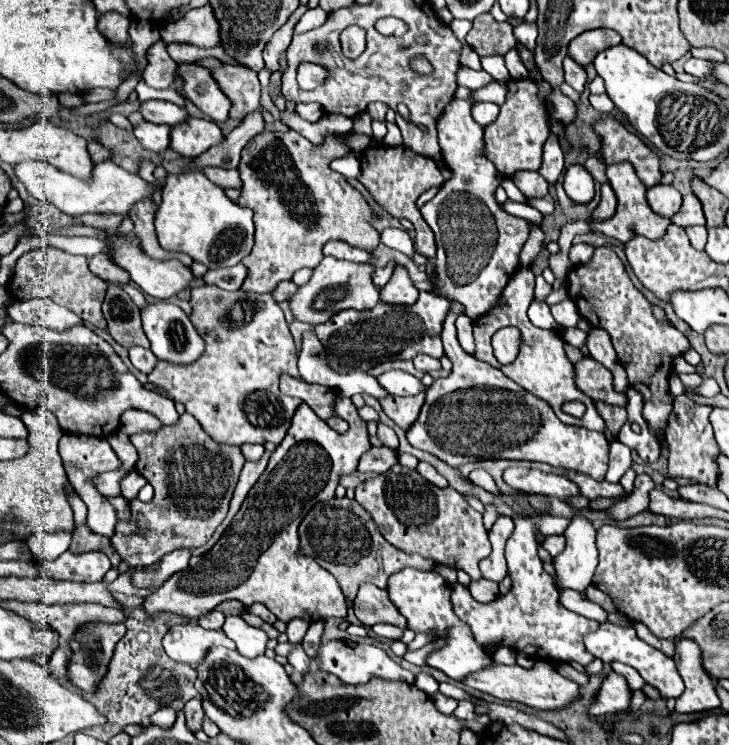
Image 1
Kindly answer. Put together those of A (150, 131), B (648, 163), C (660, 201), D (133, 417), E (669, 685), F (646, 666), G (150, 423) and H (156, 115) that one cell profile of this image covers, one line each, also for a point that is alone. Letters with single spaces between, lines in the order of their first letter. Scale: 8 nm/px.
A
B
C
D G
E F
H

